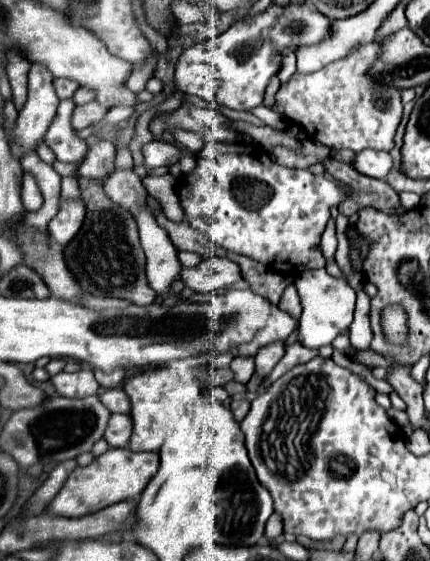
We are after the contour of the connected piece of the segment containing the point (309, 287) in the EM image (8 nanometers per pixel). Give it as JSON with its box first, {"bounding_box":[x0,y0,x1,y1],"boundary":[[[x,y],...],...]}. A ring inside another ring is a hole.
{"bounding_box":[296,269,356,349],"boundary":[[[308,269],[296,279],[298,295],[302,301],[302,317],[298,329],[298,343],[308,349],[320,349],[330,345],[344,329],[350,327],[356,307],[356,291],[340,279],[334,279],[326,269]]]}

